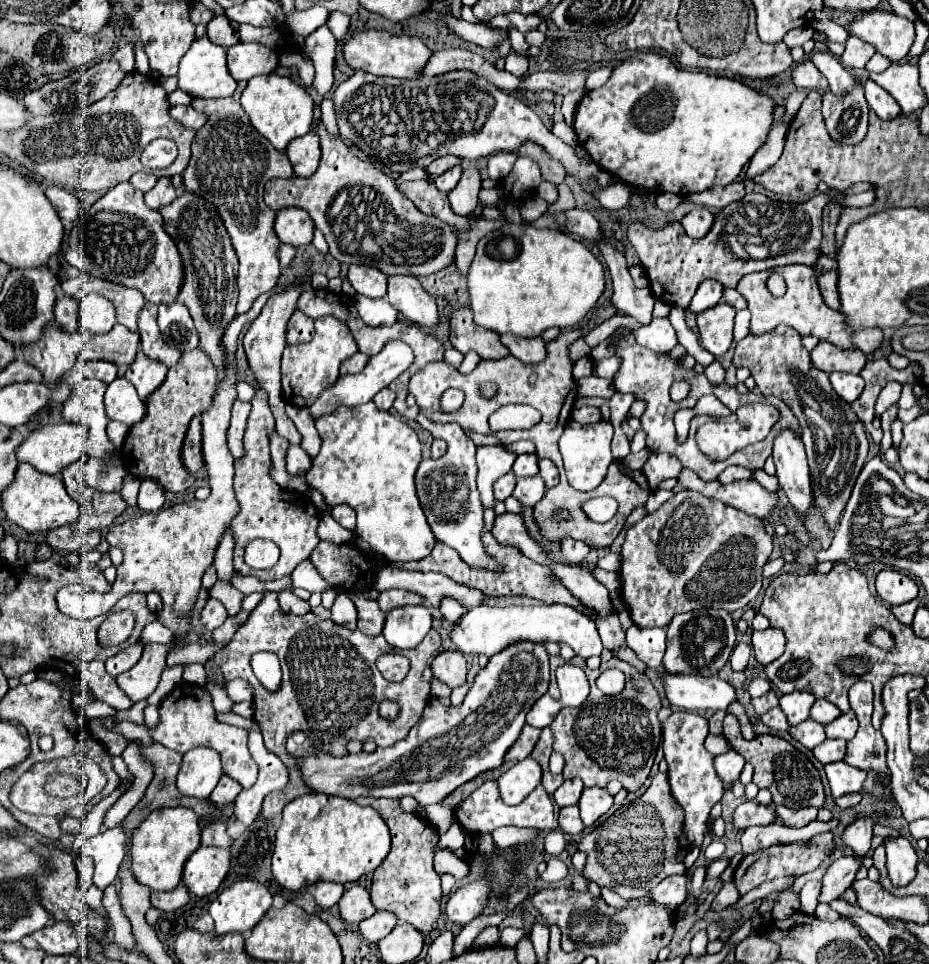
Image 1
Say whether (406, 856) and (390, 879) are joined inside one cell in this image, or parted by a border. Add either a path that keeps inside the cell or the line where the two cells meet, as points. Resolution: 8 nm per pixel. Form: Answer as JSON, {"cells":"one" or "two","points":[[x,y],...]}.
{"cells":"one","points":[[401,876]]}

